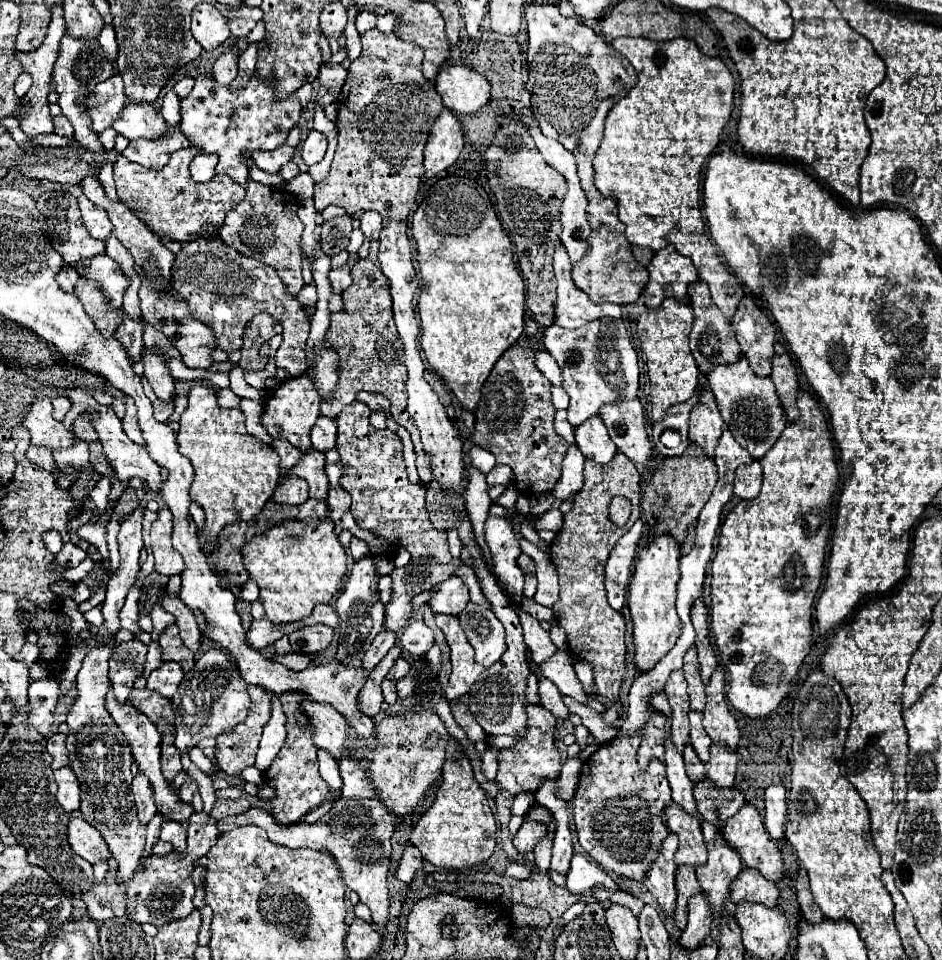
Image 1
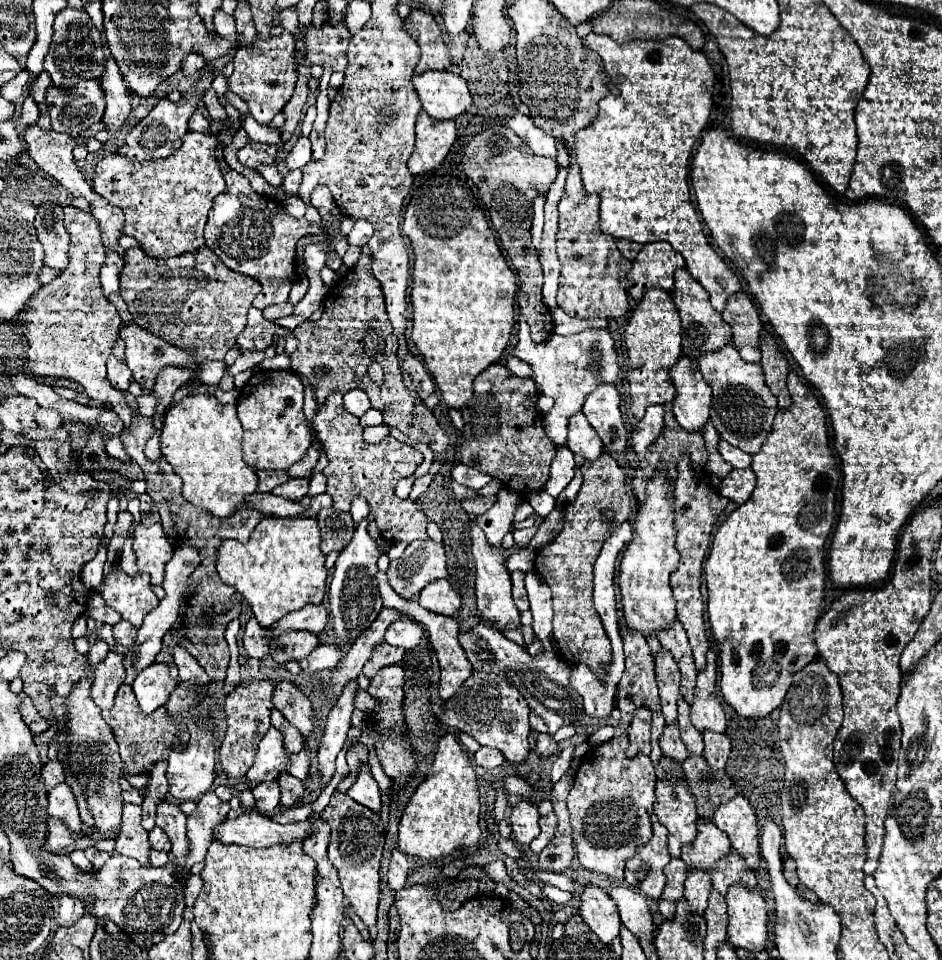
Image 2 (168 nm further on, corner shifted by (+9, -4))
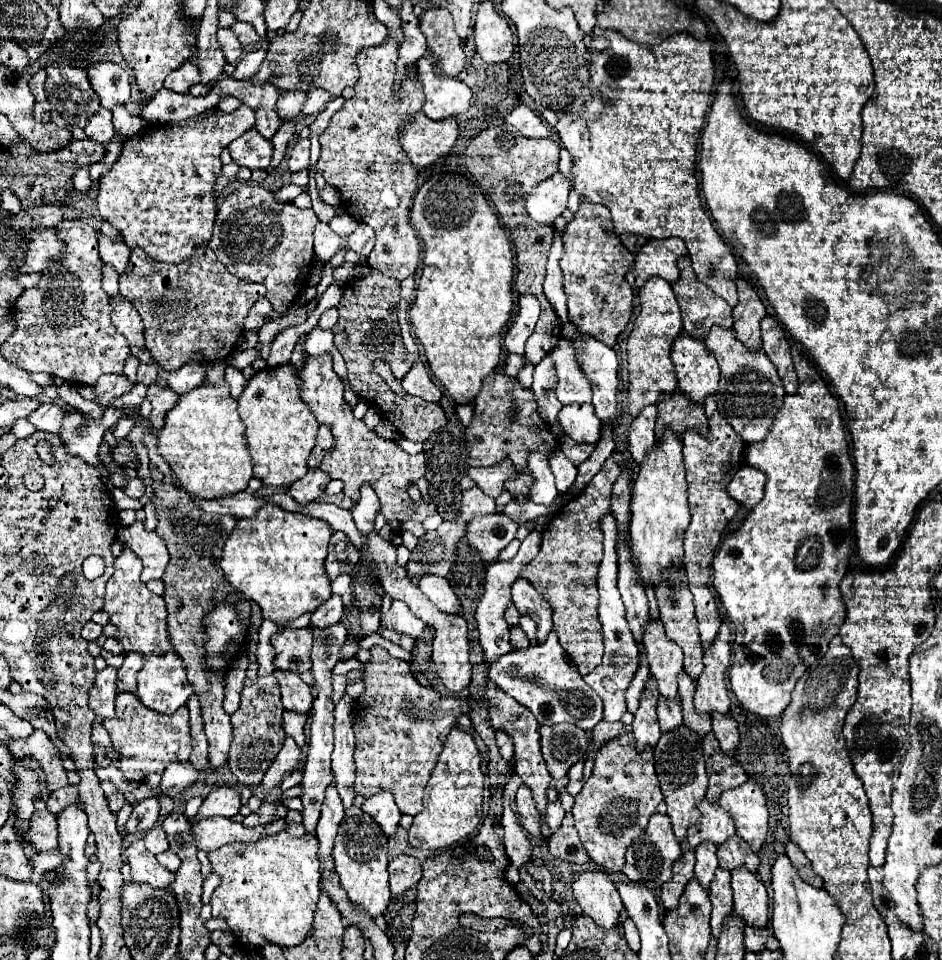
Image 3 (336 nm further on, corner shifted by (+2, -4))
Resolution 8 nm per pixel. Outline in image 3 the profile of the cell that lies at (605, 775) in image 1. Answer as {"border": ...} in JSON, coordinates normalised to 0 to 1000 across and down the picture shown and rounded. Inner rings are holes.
{"border":[[[663,763],[638,777],[627,810],[610,829],[606,846],[619,883],[632,900],[649,908],[661,906],[666,883],[685,867],[689,850],[693,850],[704,835],[694,795],[691,779],[678,785],[674,781],[674,769],[670,763]]]}

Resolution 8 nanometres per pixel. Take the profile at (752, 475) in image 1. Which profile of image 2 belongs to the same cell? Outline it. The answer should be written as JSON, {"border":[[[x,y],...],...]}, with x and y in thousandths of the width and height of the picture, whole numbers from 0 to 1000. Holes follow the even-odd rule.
{"border":[[[790,488],[790,490],[777,490],[766,502],[764,502],[764,515],[771,517],[773,521],[781,523],[781,525],[790,525],[803,504],[803,494],[798,488]]]}

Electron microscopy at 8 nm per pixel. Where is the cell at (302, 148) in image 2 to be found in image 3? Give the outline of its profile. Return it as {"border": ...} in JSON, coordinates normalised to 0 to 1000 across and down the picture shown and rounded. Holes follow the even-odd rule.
{"border":[[[328,144],[317,146],[309,158],[309,165],[307,165],[309,179],[317,179],[324,175],[328,175]]]}

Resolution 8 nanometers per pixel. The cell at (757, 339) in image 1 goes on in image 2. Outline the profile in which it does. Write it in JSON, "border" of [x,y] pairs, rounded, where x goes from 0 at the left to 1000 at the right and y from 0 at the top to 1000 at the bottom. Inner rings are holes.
{"border":[[[783,302],[773,310],[766,325],[769,333],[777,342],[777,356],[792,377],[807,377],[807,344],[809,335],[805,323],[790,302]]]}

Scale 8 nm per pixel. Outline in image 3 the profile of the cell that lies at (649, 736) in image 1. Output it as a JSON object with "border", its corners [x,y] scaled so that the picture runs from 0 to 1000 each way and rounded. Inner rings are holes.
{"border":[[[689,706],[680,725],[678,740],[674,742],[674,750],[670,754],[678,783],[683,783],[685,777],[695,777],[702,767],[700,752],[697,752],[697,729],[700,729],[697,713],[693,706]]]}

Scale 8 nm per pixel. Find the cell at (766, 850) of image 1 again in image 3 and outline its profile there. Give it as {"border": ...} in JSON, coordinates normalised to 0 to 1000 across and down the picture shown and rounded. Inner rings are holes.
{"border":[[[793,813],[789,819],[765,827],[763,840],[776,848],[782,871],[789,873],[804,890],[814,871],[814,840],[806,817]]]}

